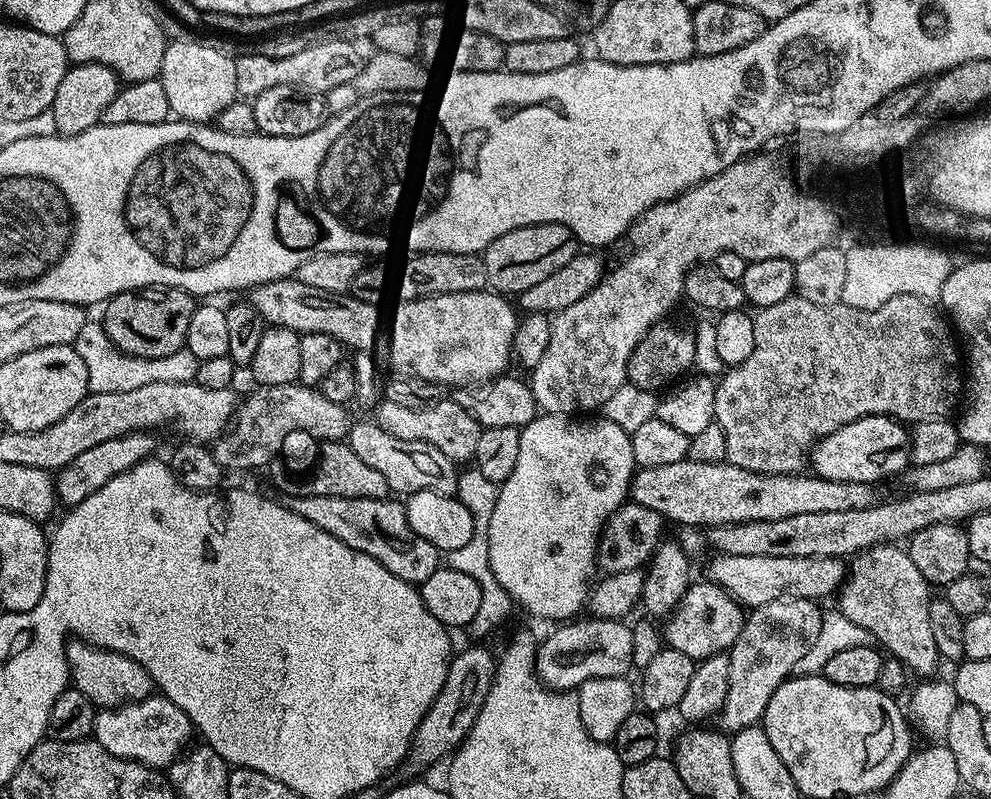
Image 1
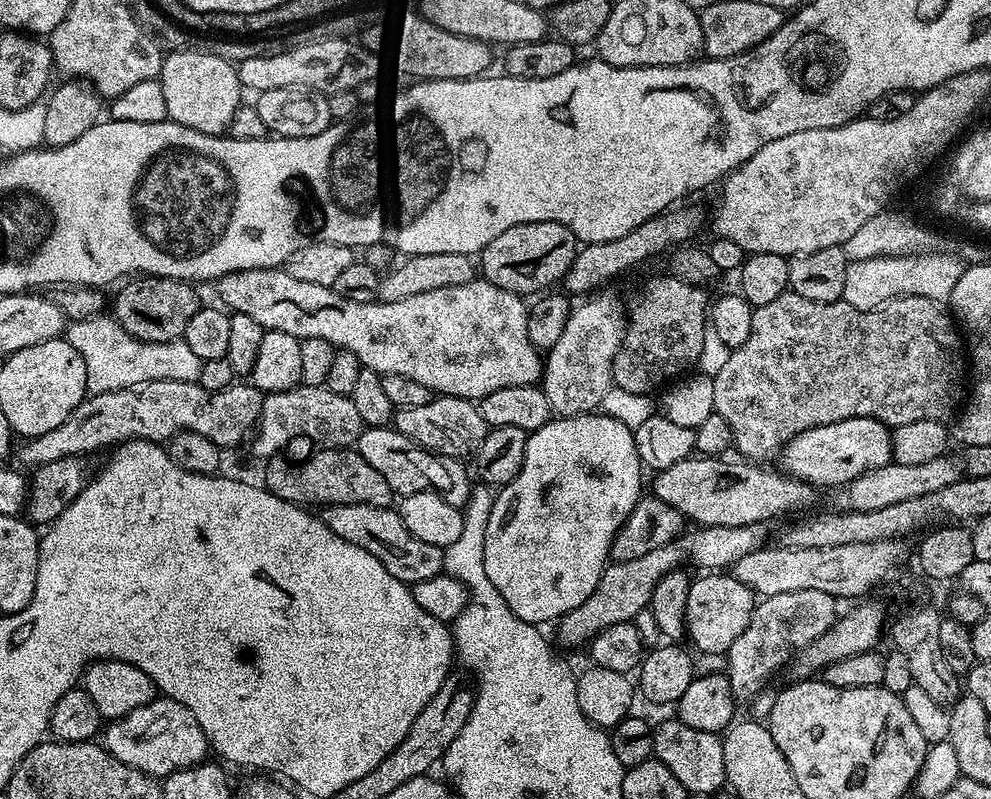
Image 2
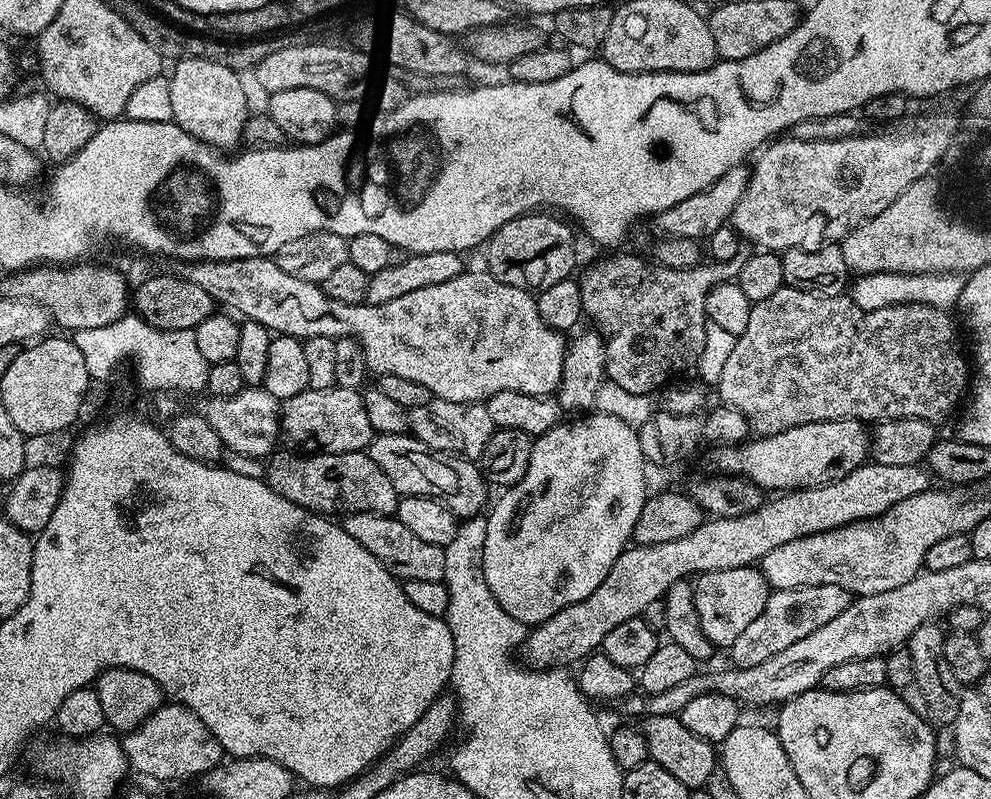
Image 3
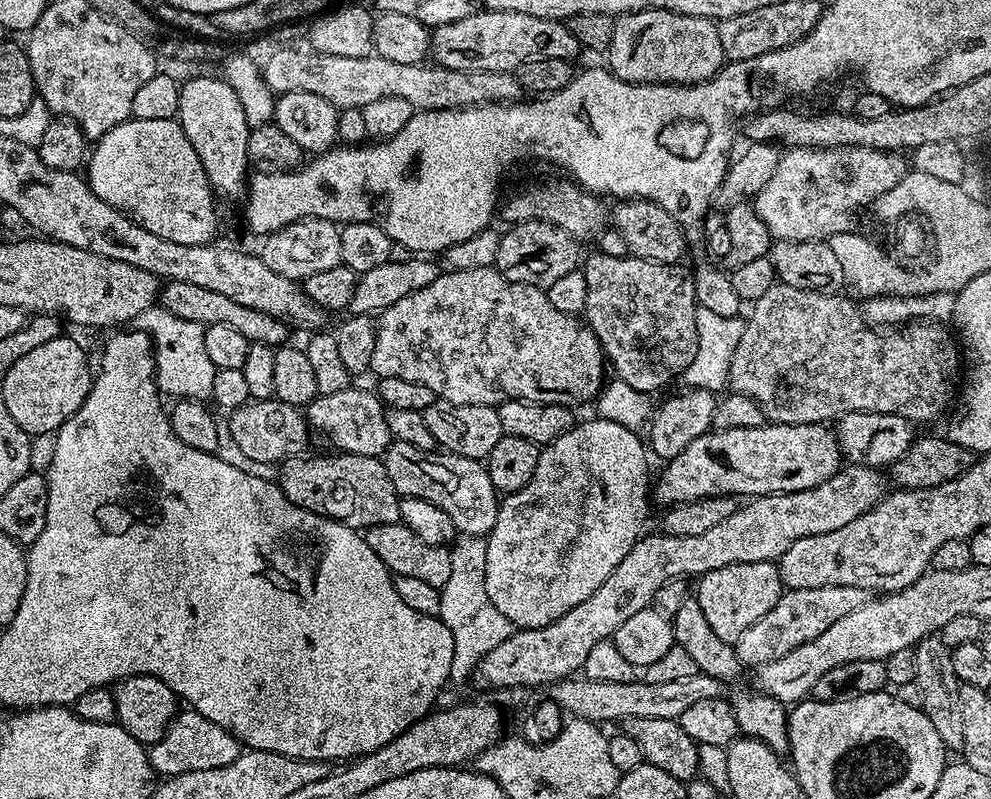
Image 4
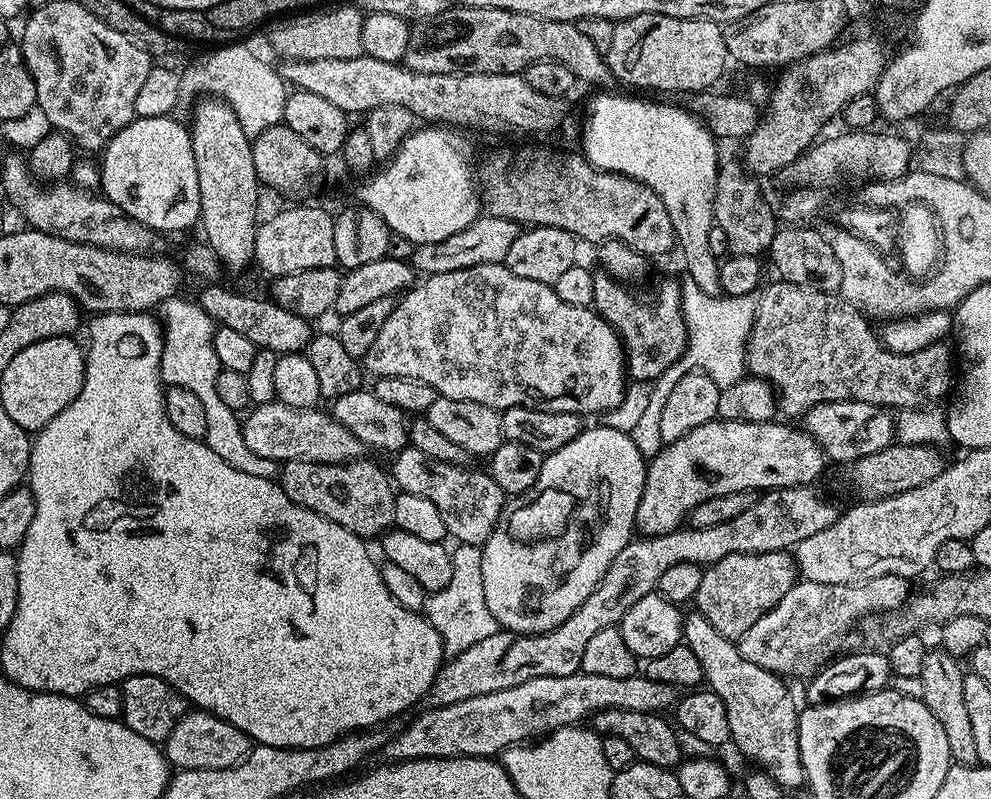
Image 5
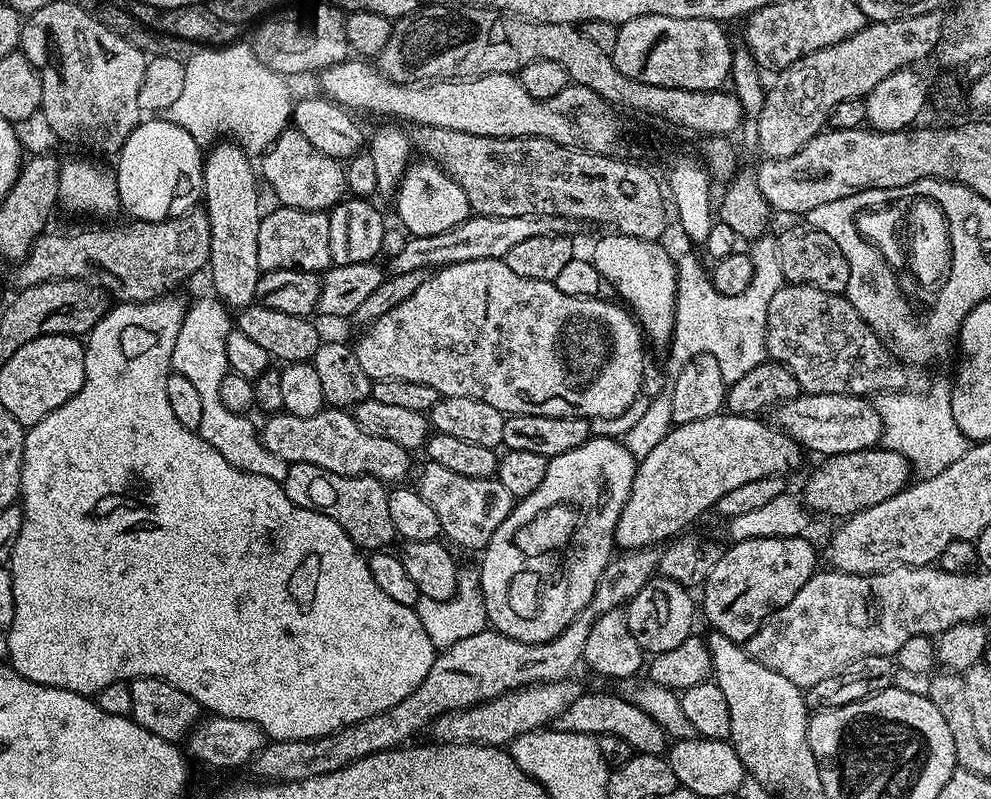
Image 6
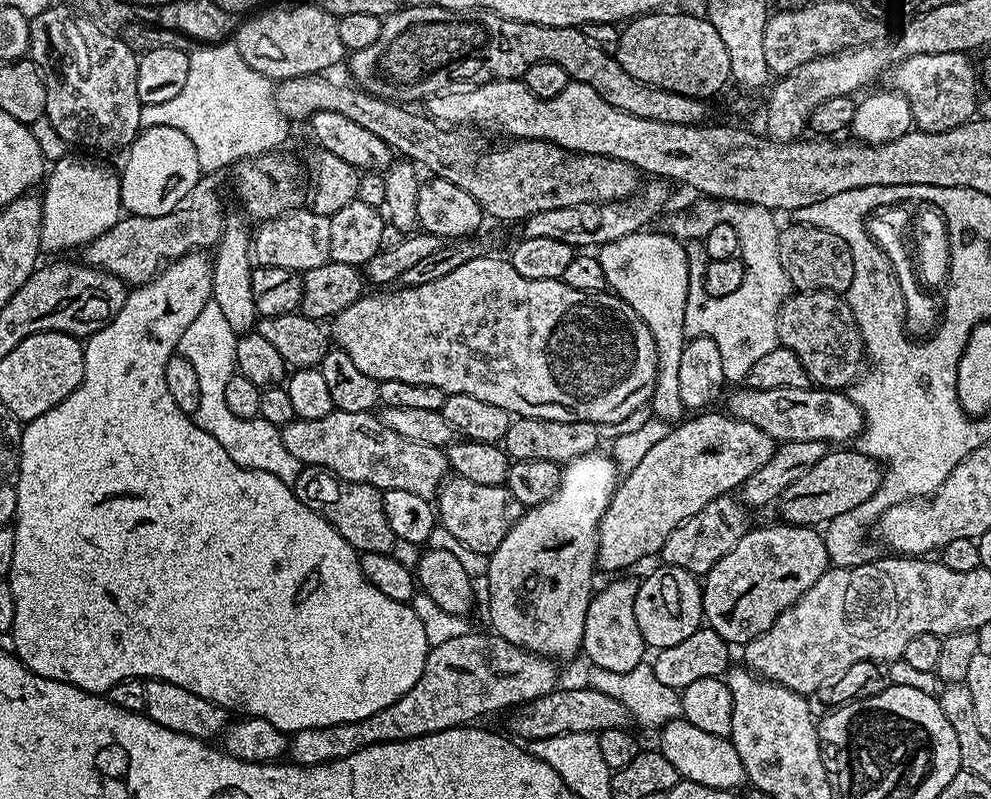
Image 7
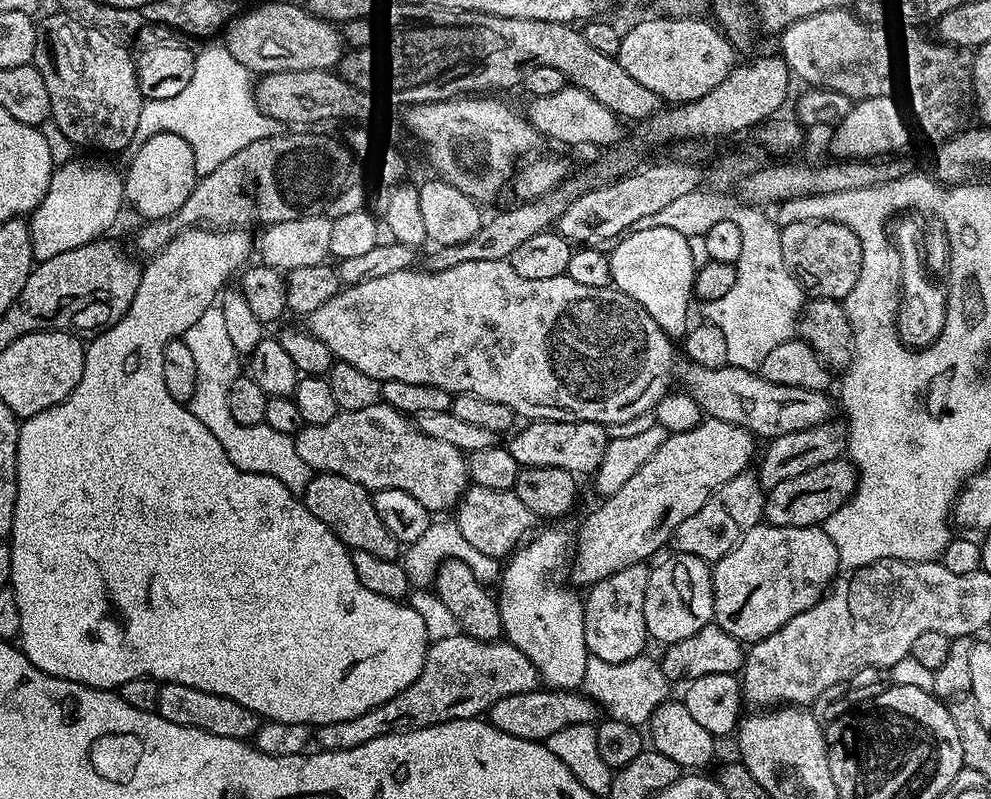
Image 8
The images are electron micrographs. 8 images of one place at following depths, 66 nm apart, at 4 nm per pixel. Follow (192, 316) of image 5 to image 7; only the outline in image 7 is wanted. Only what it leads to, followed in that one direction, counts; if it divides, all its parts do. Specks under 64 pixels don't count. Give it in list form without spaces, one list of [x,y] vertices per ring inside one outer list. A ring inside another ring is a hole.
[[[208,301],[194,321],[186,328],[179,340],[177,351],[179,355],[188,359],[198,376],[199,404],[193,415],[193,420],[200,429],[205,430],[232,458],[236,465],[246,469],[262,470],[264,473],[274,474],[286,485],[293,485],[302,467],[300,460],[290,453],[282,442],[281,431],[272,423],[260,417],[254,419],[235,418],[227,409],[226,384],[235,375],[236,342],[238,336],[224,317],[218,304]],[[276,438],[276,452],[260,452],[260,448],[268,448],[268,444]]]

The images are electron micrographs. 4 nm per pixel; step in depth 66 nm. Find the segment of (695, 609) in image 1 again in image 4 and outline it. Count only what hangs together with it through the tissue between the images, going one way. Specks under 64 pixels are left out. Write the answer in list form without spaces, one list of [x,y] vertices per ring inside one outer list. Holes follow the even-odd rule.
[[[773,561],[738,562],[730,566],[722,566],[722,570],[710,570],[699,577],[697,588],[694,588],[694,599],[702,606],[702,614],[706,614],[706,622],[710,622],[710,630],[718,634],[718,638],[734,642],[758,618],[770,614],[780,597],[786,591],[786,585],[780,577],[779,567]]]

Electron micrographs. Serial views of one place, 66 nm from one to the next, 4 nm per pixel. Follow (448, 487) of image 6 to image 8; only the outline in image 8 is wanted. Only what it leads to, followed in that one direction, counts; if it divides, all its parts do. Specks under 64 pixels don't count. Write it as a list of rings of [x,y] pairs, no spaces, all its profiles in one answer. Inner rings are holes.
[[[475,483],[461,496],[460,503],[454,509],[454,515],[454,523],[462,538],[466,538],[466,542],[470,542],[474,550],[497,558],[511,556],[525,543],[526,537],[537,527],[535,524],[538,524],[538,517],[526,510],[526,506],[522,506],[522,498],[518,498],[515,491],[483,488]]]

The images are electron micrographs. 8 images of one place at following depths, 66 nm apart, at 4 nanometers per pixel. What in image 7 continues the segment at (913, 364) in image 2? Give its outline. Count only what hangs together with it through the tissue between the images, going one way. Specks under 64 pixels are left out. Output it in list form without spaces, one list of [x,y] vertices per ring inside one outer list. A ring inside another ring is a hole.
[[[797,291],[789,296],[784,301],[784,305],[780,307],[778,334],[780,335],[779,343],[796,355],[798,362],[804,367],[809,381],[817,388],[847,389],[857,383],[858,377],[865,367],[865,337],[862,335],[862,329],[854,322],[854,314],[843,295],[834,292]]]

